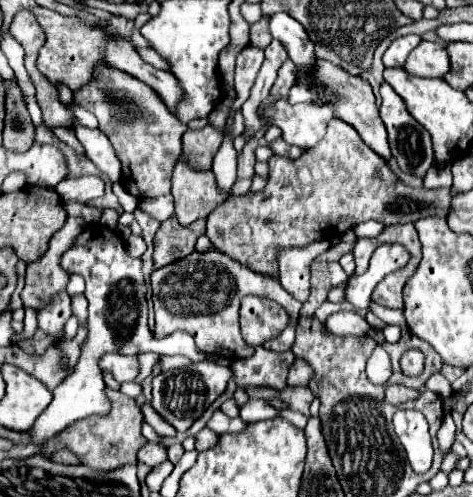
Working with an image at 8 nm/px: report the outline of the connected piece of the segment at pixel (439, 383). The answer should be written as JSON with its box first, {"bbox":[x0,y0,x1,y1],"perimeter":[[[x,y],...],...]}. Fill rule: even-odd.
{"bbox":[426,374,452,398],"perimeter":[[[432,374],[430,378],[428,378],[428,382],[426,382],[426,386],[432,390],[432,392],[436,392],[438,396],[442,396],[442,398],[448,398],[450,394],[452,394],[452,388],[450,388],[450,382],[442,376],[442,374]]]}

